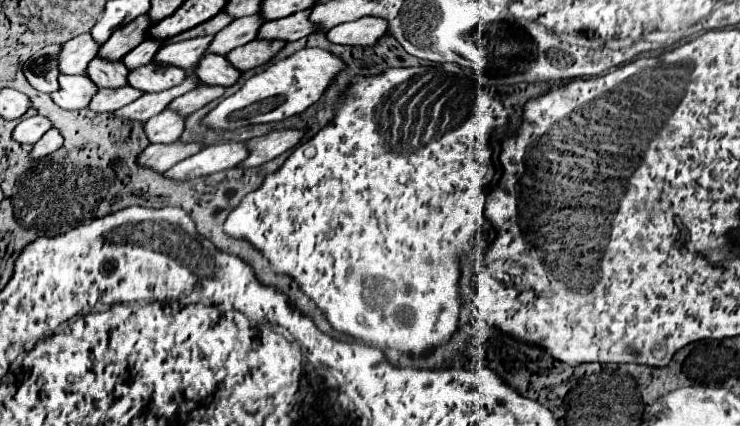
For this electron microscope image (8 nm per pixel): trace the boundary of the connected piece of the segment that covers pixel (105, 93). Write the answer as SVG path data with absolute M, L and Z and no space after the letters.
M129 84L121 86L121 88L103 88L97 98L93 96L89 108L93 112L115 112L115 110L123 108L125 104L131 104L139 96L143 96L143 90L133 88Z

